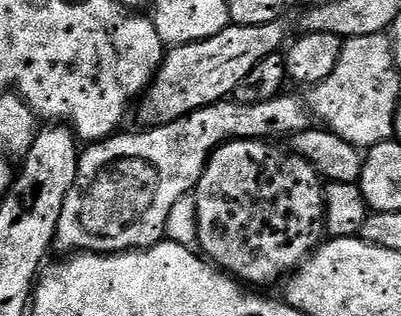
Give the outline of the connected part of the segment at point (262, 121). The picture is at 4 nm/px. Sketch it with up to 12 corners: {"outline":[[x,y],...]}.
{"outline":[[285,92],[217,102],[81,153],[55,245],[123,254],[165,237],[229,140],[313,122]]}

